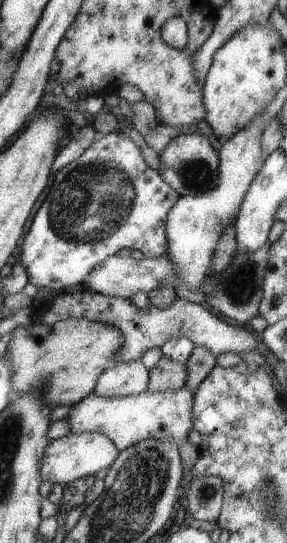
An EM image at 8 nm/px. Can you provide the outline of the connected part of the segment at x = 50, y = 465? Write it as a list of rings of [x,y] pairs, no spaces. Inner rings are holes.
[[[70,432],[64,437],[51,440],[43,457],[42,476],[44,481],[53,485],[62,483],[64,486],[75,482],[77,479],[94,475],[100,469],[110,467],[119,457],[119,448],[107,435],[100,433],[74,433]]]

